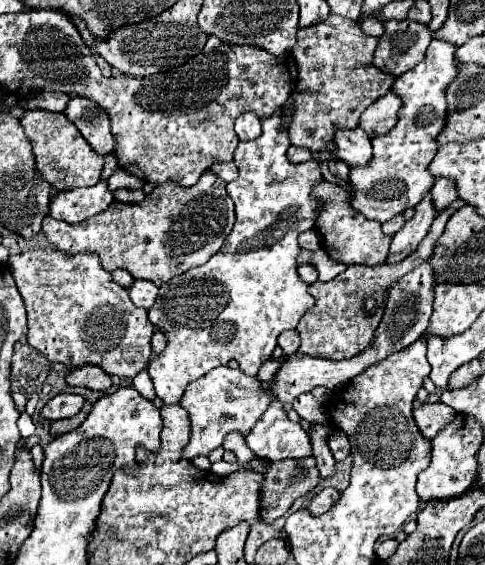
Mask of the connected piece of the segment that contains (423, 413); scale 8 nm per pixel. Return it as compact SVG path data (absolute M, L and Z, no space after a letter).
M436 402L436 404L422 404L420 408L414 410L414 420L418 424L418 428L422 430L422 434L426 434L426 438L434 438L434 434L438 434L438 430L442 430L442 426L450 424L450 420L454 418L454 408L450 408L448 404Z

